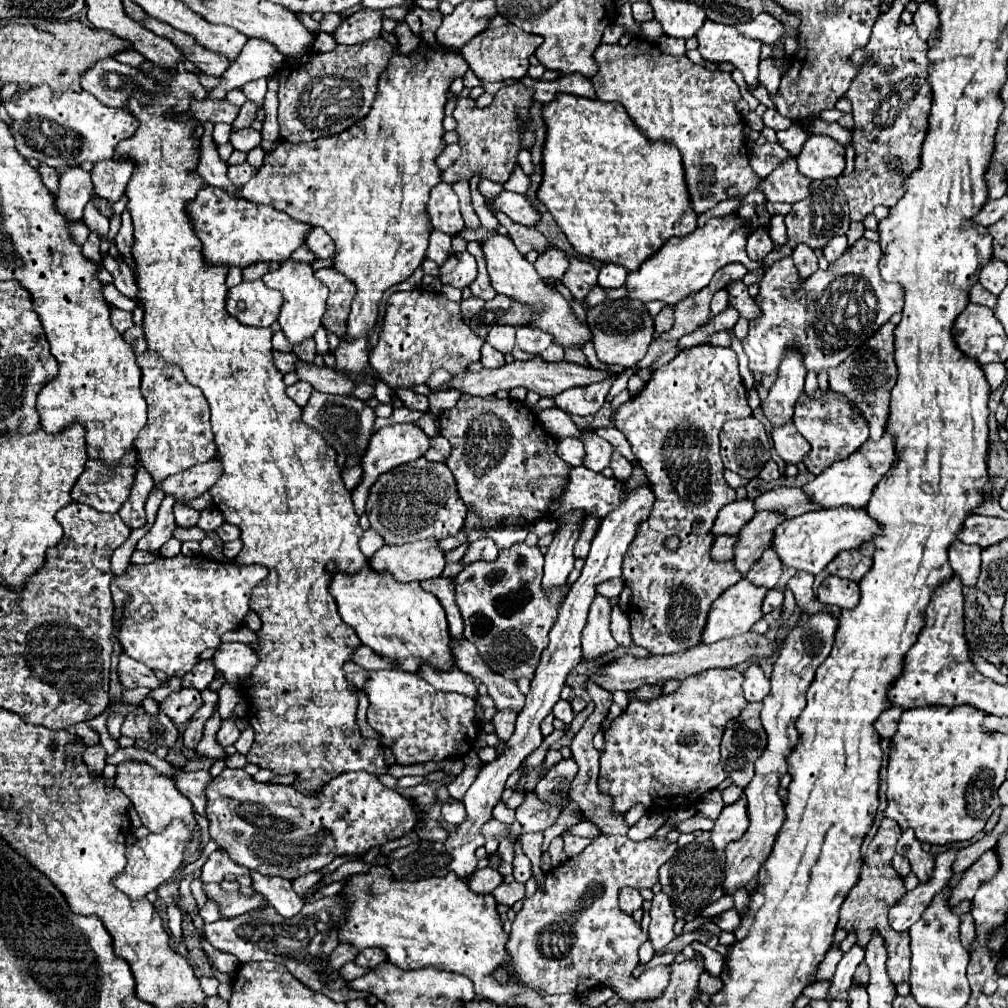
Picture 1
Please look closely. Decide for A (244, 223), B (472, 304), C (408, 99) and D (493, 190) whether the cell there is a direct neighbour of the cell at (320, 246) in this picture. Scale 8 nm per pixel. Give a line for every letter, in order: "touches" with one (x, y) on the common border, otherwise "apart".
A: touches (307, 235)
B: apart
C: touches (329, 237)
D: apart

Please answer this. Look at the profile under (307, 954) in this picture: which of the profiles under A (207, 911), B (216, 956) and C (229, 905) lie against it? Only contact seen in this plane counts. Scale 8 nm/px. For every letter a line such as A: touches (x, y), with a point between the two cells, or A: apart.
A: touches (213, 922)
B: touches (222, 951)
C: touches (240, 915)

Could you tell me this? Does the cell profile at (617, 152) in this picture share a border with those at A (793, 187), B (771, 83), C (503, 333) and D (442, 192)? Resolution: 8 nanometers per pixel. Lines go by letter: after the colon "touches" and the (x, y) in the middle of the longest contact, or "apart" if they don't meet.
A: touches (655, 140)
B: apart
C: apart
D: apart

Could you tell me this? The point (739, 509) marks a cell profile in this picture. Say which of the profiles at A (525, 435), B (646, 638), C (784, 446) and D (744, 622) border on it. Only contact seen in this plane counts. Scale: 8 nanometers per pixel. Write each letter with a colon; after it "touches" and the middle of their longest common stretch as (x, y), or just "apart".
A: apart
B: touches (717, 516)
C: apart
D: apart

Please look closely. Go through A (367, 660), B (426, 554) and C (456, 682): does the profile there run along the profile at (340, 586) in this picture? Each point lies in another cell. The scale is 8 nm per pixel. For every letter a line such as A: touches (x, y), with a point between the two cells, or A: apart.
A: touches (378, 654)
B: touches (391, 574)
C: touches (434, 667)

